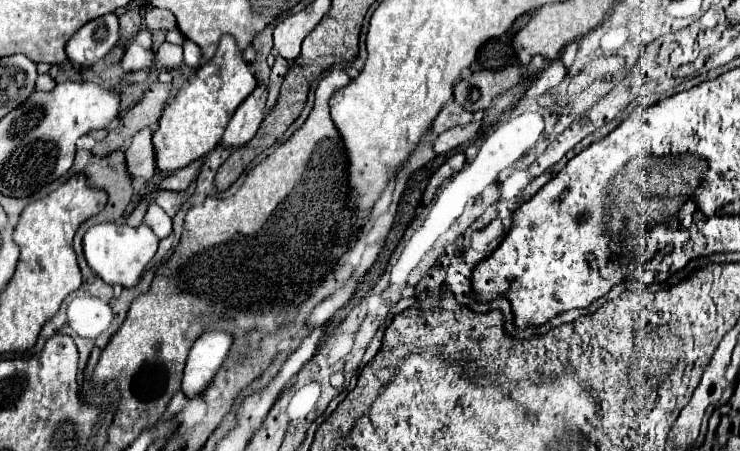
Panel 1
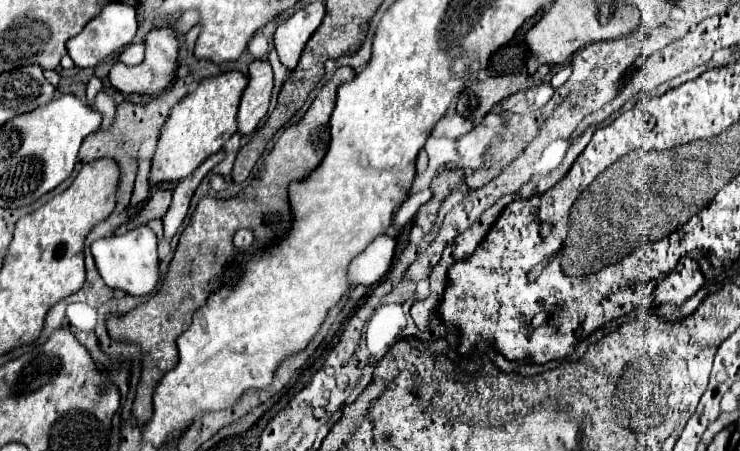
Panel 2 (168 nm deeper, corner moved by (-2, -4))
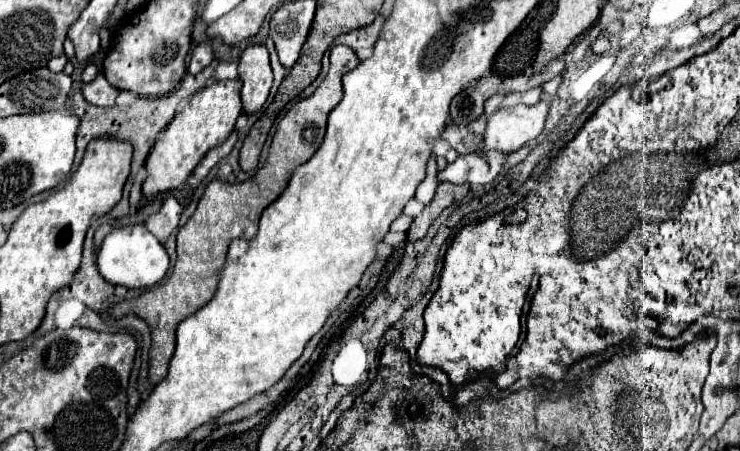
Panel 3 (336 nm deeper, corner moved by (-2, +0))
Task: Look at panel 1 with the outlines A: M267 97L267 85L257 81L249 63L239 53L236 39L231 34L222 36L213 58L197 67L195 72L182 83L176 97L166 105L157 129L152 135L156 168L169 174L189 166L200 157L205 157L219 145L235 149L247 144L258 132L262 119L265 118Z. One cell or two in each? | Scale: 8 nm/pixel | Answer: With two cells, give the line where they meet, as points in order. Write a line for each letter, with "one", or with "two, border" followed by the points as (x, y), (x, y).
A: two, border (260, 82), (232, 113), (225, 125), (220, 144)

